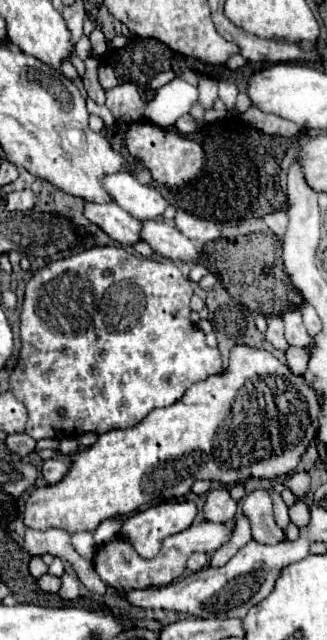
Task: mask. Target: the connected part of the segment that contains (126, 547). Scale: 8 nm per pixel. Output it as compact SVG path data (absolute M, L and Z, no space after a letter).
M210 521L194 523L188 529L166 537L162 541L160 553L152 559L140 557L128 539L124 539L124 537L122 539L112 539L112 541L96 547L96 555L94 555L92 563L94 563L94 571L104 581L104 585L120 587L120 589L162 587L162 585L170 585L178 577L182 577L182 569L186 569L186 561L194 551L214 553L222 543L228 541L230 533L232 531L226 529L226 525L222 525L222 523L210 523Z

